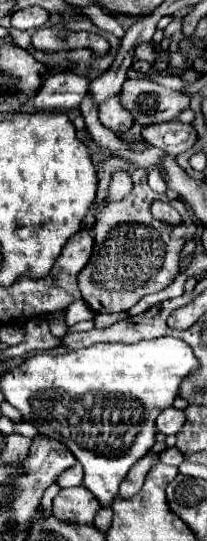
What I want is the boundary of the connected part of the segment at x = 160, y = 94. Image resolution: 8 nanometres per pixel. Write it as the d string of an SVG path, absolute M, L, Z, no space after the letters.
M126 79L120 101L140 125L172 121L190 107L188 93L166 89L150 79Z

